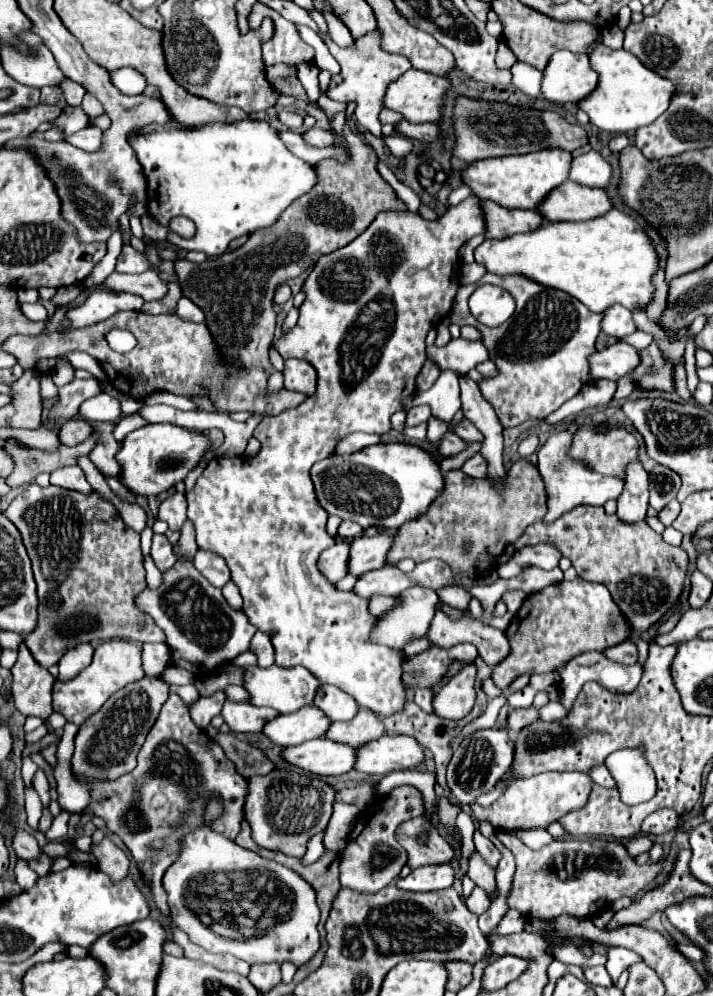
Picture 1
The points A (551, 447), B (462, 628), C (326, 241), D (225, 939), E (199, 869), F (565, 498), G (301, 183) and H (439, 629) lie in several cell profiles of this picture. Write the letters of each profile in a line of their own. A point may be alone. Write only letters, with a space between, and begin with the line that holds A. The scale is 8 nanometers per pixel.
A F
B H
C
D E
G

